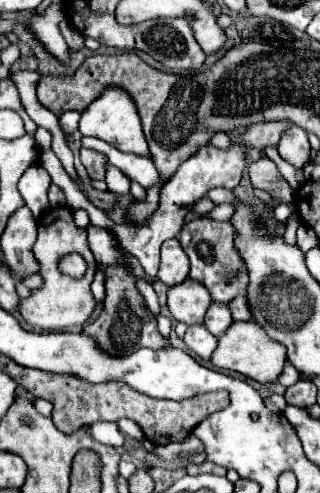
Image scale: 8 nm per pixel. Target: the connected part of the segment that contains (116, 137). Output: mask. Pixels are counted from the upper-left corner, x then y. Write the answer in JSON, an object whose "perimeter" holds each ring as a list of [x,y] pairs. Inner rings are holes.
{"perimeter":[[[113,86],[107,90],[103,90],[103,94],[99,98],[95,98],[95,102],[91,102],[87,106],[87,110],[81,112],[81,120],[79,120],[79,130],[83,136],[95,136],[105,140],[107,144],[119,148],[121,152],[133,152],[133,154],[141,154],[141,156],[149,156],[149,148],[141,130],[141,120],[137,114],[137,106],[133,102],[133,98],[127,94],[127,90]]]}

